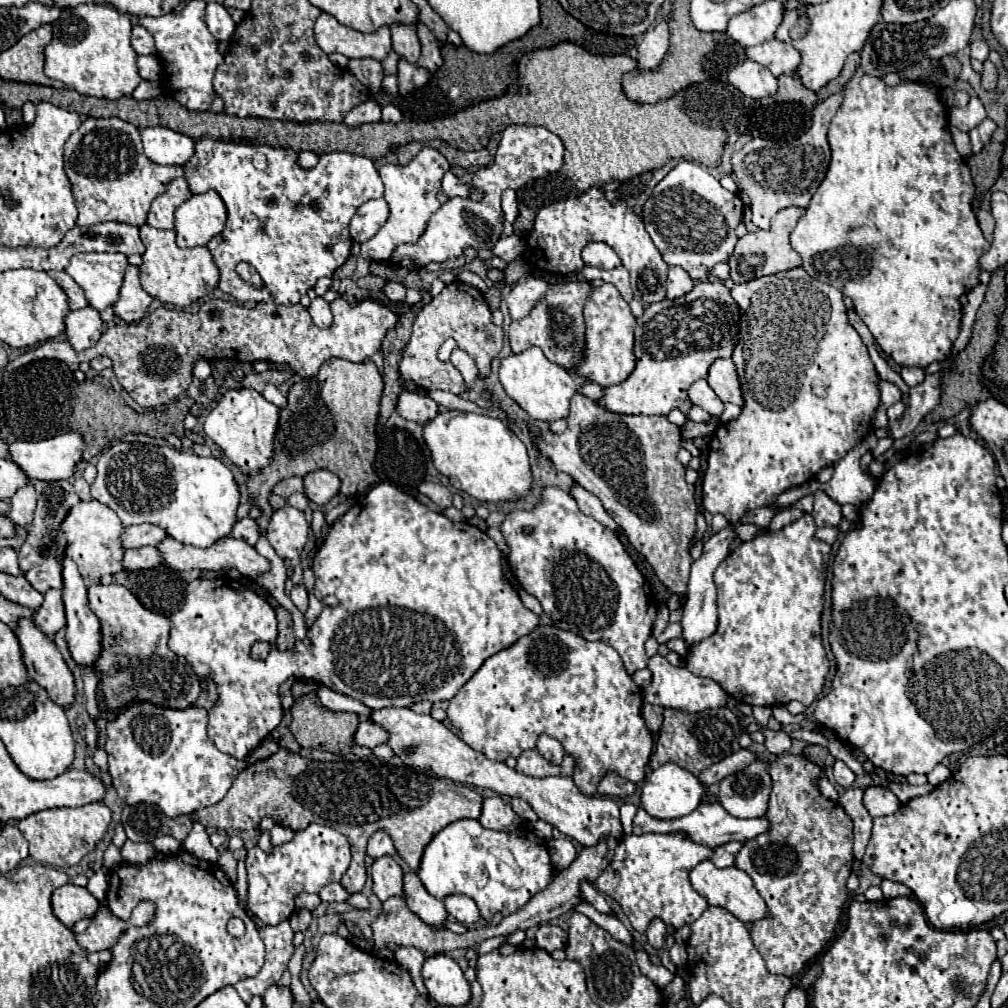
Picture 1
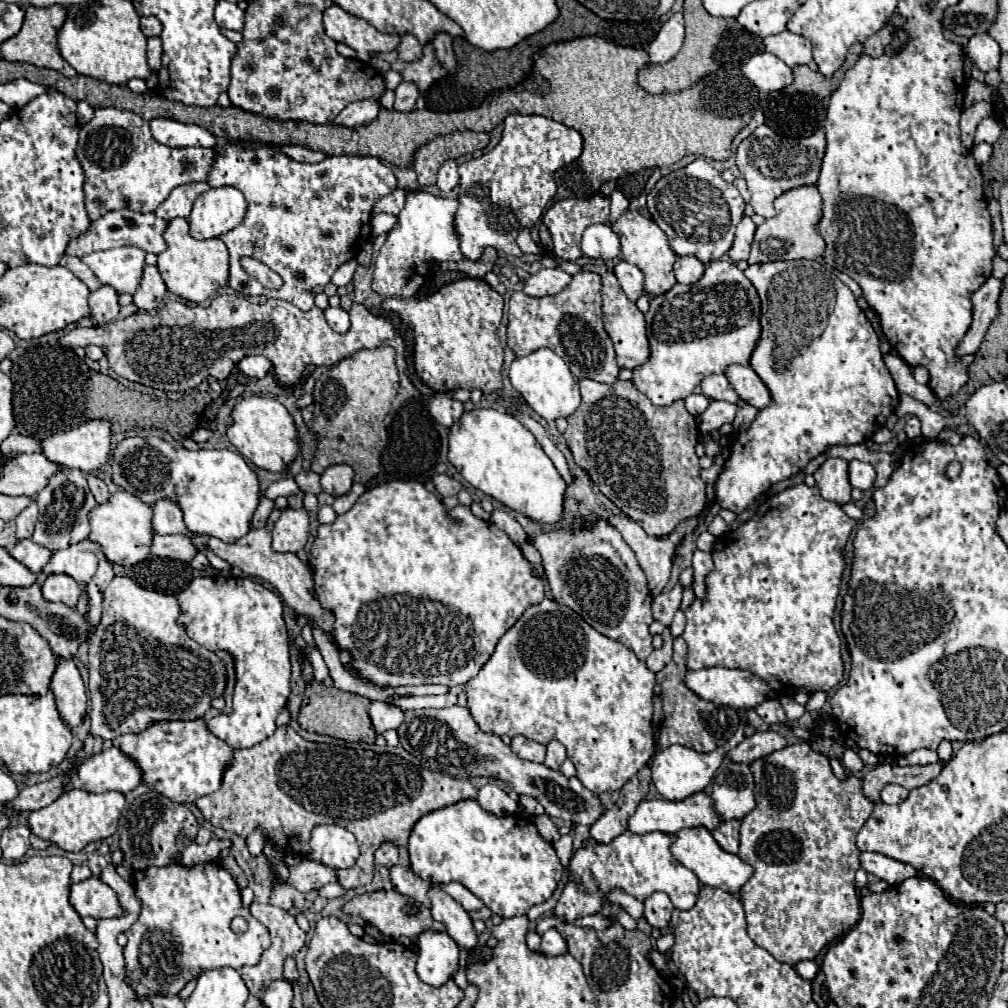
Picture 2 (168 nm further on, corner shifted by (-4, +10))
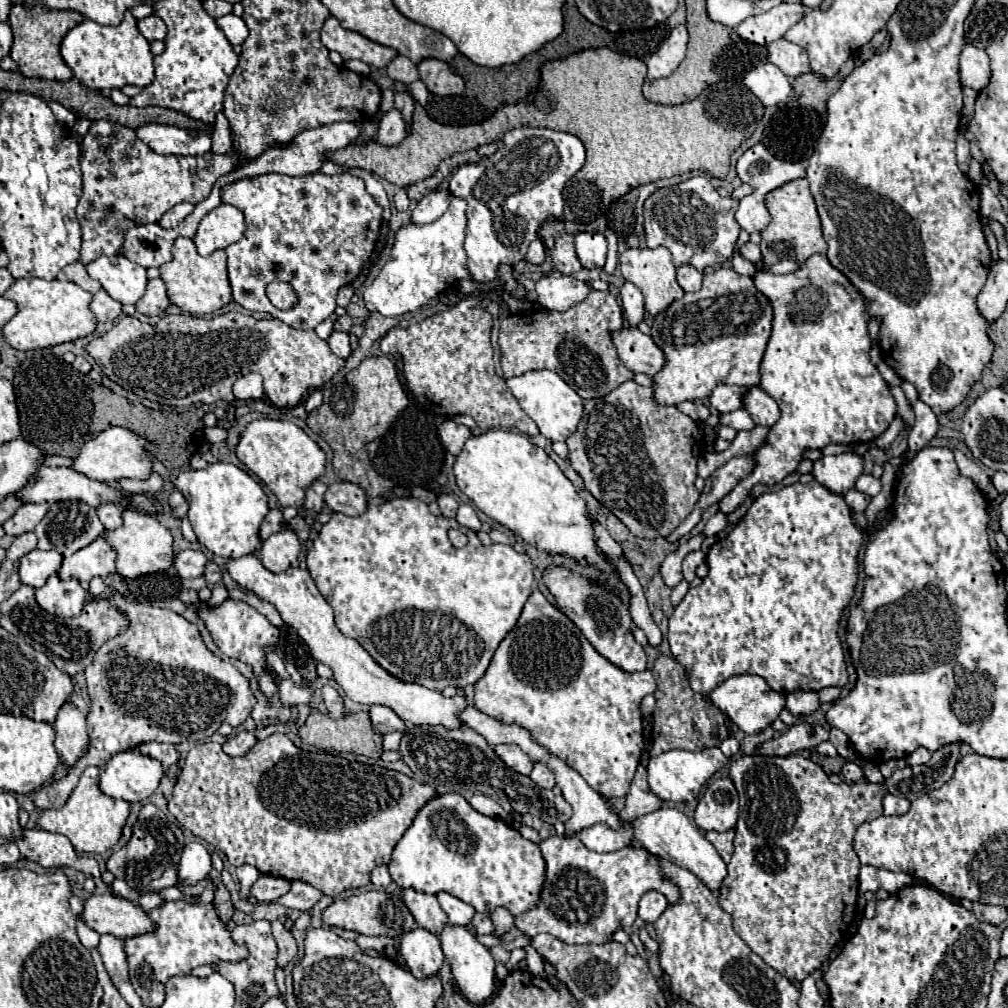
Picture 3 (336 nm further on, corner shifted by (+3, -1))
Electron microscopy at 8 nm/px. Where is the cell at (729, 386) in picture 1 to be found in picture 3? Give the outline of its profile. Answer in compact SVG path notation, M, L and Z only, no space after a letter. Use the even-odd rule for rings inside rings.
M751 387L749 393L745 395L743 403L745 403L745 409L749 411L749 415L753 417L753 421L757 425L773 427L777 423L777 419L781 417L779 405L759 387Z

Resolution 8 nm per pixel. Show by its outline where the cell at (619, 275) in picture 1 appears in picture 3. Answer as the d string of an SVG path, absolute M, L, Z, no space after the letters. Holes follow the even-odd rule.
M625 283L621 287L621 303L625 311L625 319L631 327L637 327L643 321L645 307L643 307L643 295L633 283Z

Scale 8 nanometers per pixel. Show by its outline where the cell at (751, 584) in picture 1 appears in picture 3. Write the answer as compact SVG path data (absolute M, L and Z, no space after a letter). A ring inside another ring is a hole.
M811 481L807 485L803 483L793 483L787 485L779 491L763 493L759 495L749 511L743 515L739 525L721 541L717 541L709 555L707 555L707 565L709 565L709 575L703 579L703 583L697 589L689 589L687 595L681 599L681 603L675 607L675 613L669 619L669 645L673 651L673 657L689 671L691 687L701 693L711 693L719 683L733 675L759 675L763 677L771 689L779 693L791 693L795 689L811 689L811 691L821 691L823 687L843 687L847 683L847 665L845 665L845 655L841 649L839 641L839 621L845 611L845 607L851 603L855 585L857 585L857 553L863 543L863 531L855 527L851 521L851 509L847 507L843 495L831 493L827 487L819 485L817 481Z

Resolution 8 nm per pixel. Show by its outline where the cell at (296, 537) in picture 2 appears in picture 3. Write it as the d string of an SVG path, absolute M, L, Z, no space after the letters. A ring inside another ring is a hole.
M281 531L271 535L261 545L261 551L257 555L271 573L283 573L285 569L299 565L299 553L301 553L301 543L295 531Z

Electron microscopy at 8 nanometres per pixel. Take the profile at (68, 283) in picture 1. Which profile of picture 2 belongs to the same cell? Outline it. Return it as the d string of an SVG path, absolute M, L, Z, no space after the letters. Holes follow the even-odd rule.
M64 256L62 260L60 260L60 264L64 266L64 268L68 268L76 278L80 278L86 286L88 286L88 290L90 292L94 292L94 290L98 290L100 288L100 282L96 280L96 276L92 274L92 270L80 260L80 258L74 258L74 256Z

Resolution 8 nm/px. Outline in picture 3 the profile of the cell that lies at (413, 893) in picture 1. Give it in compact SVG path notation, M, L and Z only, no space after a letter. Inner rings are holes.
M447 925L439 933L439 941L443 947L443 953L451 965L451 973L455 979L455 985L463 997L475 1005L487 1003L493 993L495 993L495 959L491 957L489 949L481 945L469 931L467 927L457 927L457 925Z

